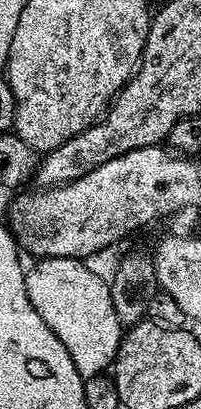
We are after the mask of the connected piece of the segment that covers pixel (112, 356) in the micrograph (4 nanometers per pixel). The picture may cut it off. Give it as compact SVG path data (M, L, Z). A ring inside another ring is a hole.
M37 258L33 267L27 268L24 280L26 281L26 293L30 297L30 305L38 309L38 317L54 329L56 341L66 345L66 353L70 353L70 361L78 369L78 373L84 379L92 379L96 375L103 375L112 366L116 359L116 350L120 347L122 328L118 317L114 313L114 301L110 297L110 286L100 275L95 275L87 266L87 262L79 259Z

